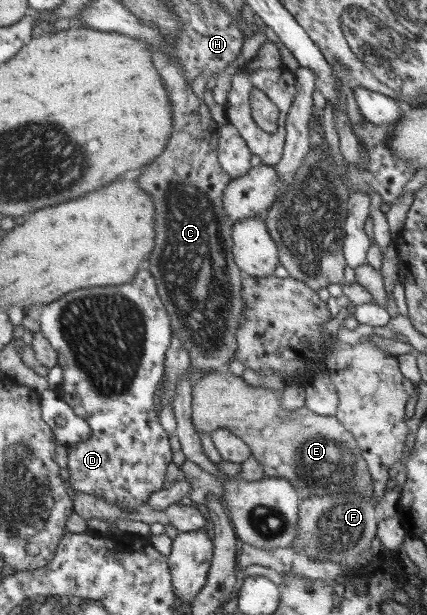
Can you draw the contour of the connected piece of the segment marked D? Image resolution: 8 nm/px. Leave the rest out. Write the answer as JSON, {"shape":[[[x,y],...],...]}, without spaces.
{"shape":[[[141,271],[137,273],[135,281],[133,283],[121,284],[118,286],[103,286],[103,287],[89,287],[87,289],[81,289],[81,291],[73,291],[69,295],[64,295],[61,299],[53,301],[53,303],[46,304],[41,308],[42,313],[39,318],[41,331],[46,338],[52,342],[53,347],[60,354],[59,367],[63,370],[63,381],[57,386],[57,391],[71,408],[75,410],[75,413],[85,419],[93,434],[89,440],[81,440],[77,444],[67,445],[68,448],[68,465],[65,472],[70,486],[73,486],[75,491],[79,493],[87,493],[87,495],[95,495],[99,499],[105,499],[105,501],[111,501],[111,503],[117,503],[119,507],[125,505],[125,509],[135,509],[140,507],[145,502],[149,501],[149,497],[157,491],[163,490],[168,486],[165,479],[165,473],[169,471],[169,463],[173,461],[173,451],[171,451],[171,443],[169,443],[169,434],[163,425],[161,425],[161,419],[157,414],[156,409],[156,393],[164,379],[164,373],[166,371],[166,356],[168,355],[168,349],[172,345],[174,331],[172,327],[172,318],[169,317],[169,311],[165,309],[165,303],[161,299],[160,290],[157,289],[157,281],[153,279],[153,275],[149,271]]]}

